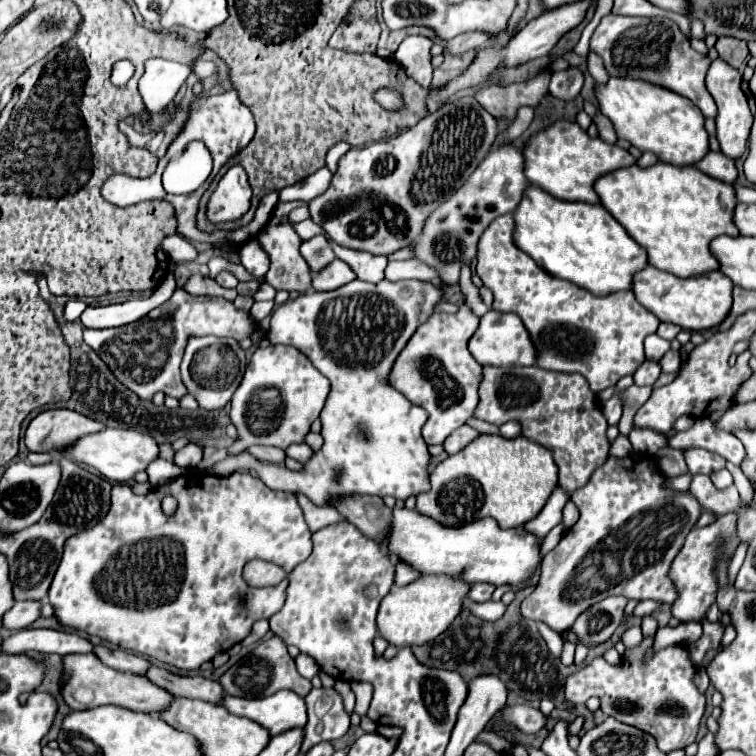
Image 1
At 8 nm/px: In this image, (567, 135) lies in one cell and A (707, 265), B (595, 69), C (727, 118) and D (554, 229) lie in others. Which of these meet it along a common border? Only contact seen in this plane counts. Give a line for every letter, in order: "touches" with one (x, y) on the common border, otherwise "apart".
A: touches (606, 174)
B: apart
C: apart
D: touches (560, 198)

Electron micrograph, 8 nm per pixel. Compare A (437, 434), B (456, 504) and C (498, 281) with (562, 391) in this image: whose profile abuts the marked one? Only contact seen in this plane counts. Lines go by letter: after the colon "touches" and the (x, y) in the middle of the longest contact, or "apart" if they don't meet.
A: touches (477, 390)
B: touches (548, 449)
C: touches (569, 372)

